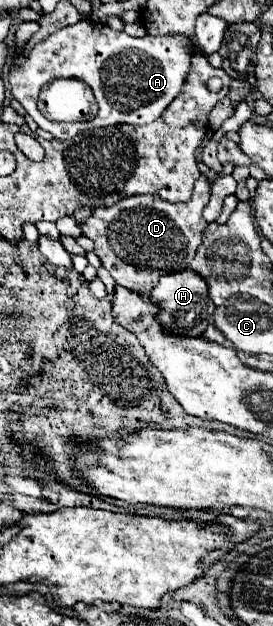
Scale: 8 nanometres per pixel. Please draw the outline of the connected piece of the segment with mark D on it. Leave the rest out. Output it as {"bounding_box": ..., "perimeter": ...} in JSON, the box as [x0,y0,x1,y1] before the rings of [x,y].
{"bounding_box":[80,175,210,297],"perimeter":[[[202,175],[194,185],[192,199],[186,203],[168,203],[156,195],[134,195],[114,207],[94,209],[92,217],[80,227],[94,241],[94,253],[100,257],[104,269],[110,271],[116,285],[146,297],[156,287],[160,275],[184,271],[194,259],[202,243],[202,231],[208,225],[202,217],[208,199],[210,183]]]}

